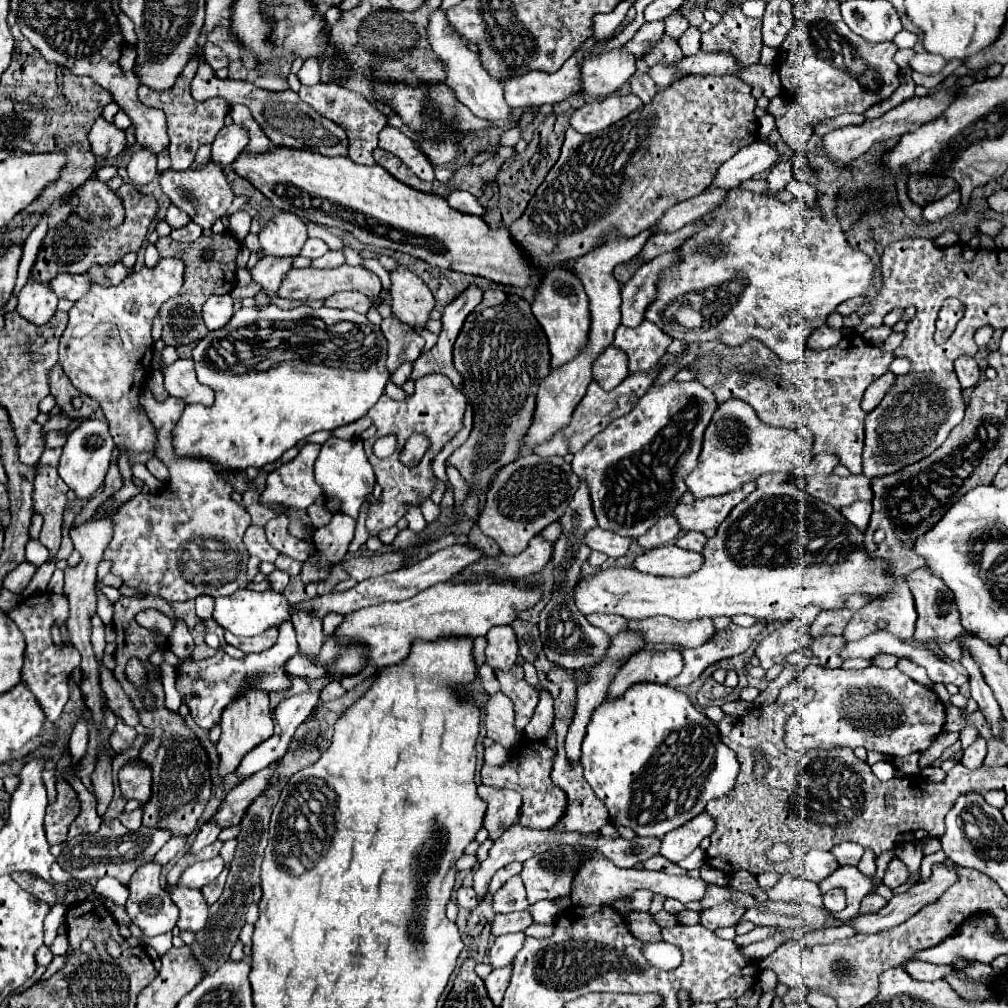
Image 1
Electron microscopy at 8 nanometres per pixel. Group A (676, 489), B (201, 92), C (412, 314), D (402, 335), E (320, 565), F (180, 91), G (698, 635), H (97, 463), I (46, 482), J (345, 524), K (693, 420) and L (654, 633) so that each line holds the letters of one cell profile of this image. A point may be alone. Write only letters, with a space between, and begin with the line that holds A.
A K
B
C
D
E J
F
G L
H
I

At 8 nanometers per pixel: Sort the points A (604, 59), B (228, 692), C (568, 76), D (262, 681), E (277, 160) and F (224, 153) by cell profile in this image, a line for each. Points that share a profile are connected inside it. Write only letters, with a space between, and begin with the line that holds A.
A
B D
C
E
F

